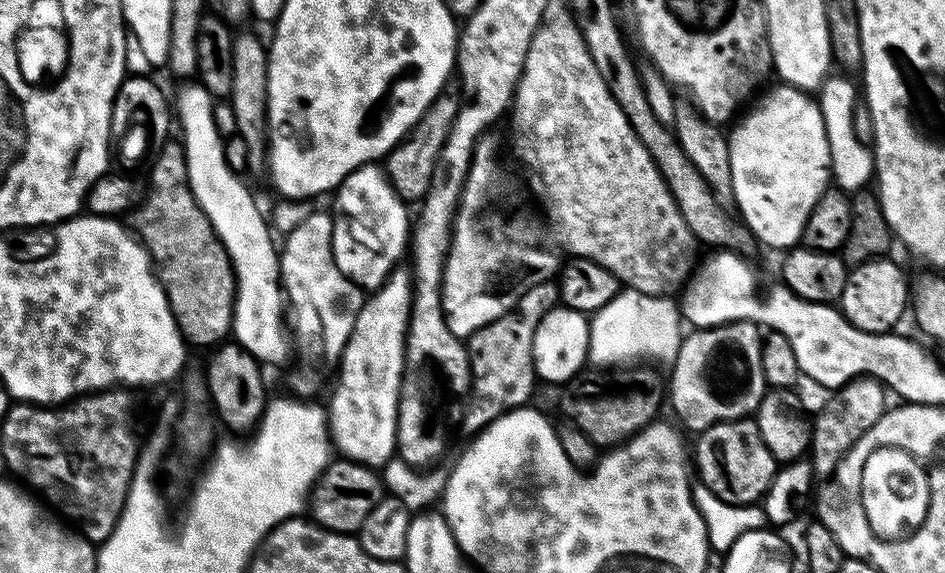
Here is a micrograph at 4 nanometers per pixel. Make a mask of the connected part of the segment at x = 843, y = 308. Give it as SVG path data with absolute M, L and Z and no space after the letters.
M892 258L871 260L865 264L857 263L848 273L844 292L840 295L838 308L845 319L860 331L872 333L891 333L899 322L900 315L910 304L910 282Z

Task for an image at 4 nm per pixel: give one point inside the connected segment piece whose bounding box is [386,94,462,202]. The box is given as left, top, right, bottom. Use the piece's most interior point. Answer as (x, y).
(410, 163)

